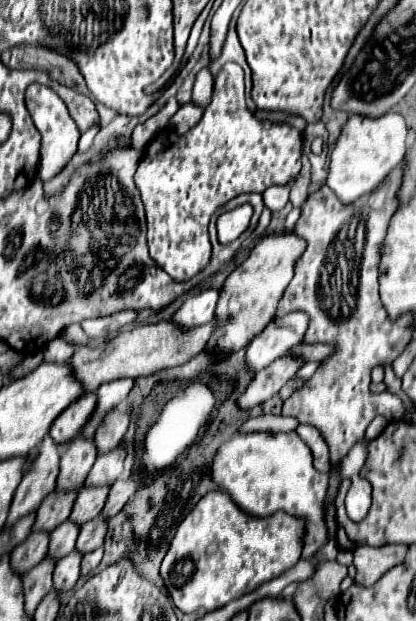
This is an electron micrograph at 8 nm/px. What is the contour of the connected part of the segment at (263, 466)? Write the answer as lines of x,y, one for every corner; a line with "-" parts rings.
250,432
234,436
220,446
212,464
212,480
230,492
232,500
252,516
264,518
276,510
284,510
296,518
306,518
304,560
312,558
324,546
326,526
322,500
328,490
328,474
320,474
312,468
310,448
296,432

